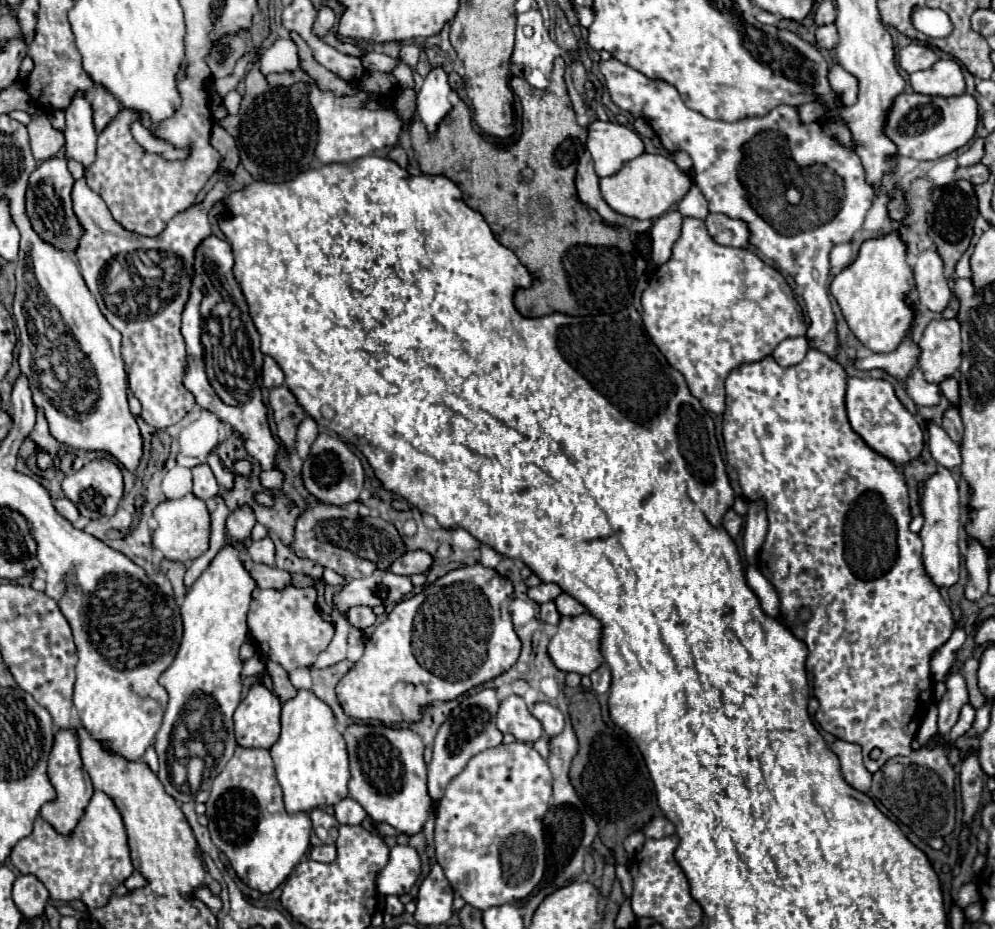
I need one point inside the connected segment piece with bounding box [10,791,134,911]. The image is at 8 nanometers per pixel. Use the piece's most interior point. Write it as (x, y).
(88, 866)

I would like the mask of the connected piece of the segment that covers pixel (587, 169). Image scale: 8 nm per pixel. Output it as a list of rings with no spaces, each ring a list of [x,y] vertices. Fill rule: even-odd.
[[[584,153],[578,163],[578,173],[576,173],[576,189],[578,189],[578,197],[582,199],[582,203],[592,207],[594,211],[598,211],[598,215],[610,225],[622,225],[622,227],[628,227],[638,233],[646,231],[646,221],[638,221],[638,219],[630,219],[626,215],[620,215],[604,201],[604,197],[600,195],[598,179],[600,177],[594,171],[590,153]]]

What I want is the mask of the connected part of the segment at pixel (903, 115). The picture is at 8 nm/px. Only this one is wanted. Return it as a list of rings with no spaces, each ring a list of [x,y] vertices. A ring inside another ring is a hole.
[[[900,93],[886,115],[886,135],[896,145],[898,157],[912,157],[918,161],[940,159],[958,147],[964,147],[976,131],[978,105],[974,97],[962,93],[958,97],[928,97],[918,93]]]

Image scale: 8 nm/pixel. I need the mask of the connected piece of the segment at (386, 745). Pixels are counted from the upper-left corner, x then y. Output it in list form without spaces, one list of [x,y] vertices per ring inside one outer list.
[[[352,723],[344,729],[344,741],[348,745],[350,755],[350,797],[358,801],[364,811],[376,821],[376,823],[388,823],[396,827],[400,833],[412,835],[418,833],[428,815],[430,807],[430,795],[428,795],[428,783],[426,783],[426,763],[424,763],[424,743],[418,733],[412,729],[394,729],[386,725],[368,725],[368,723]]]

